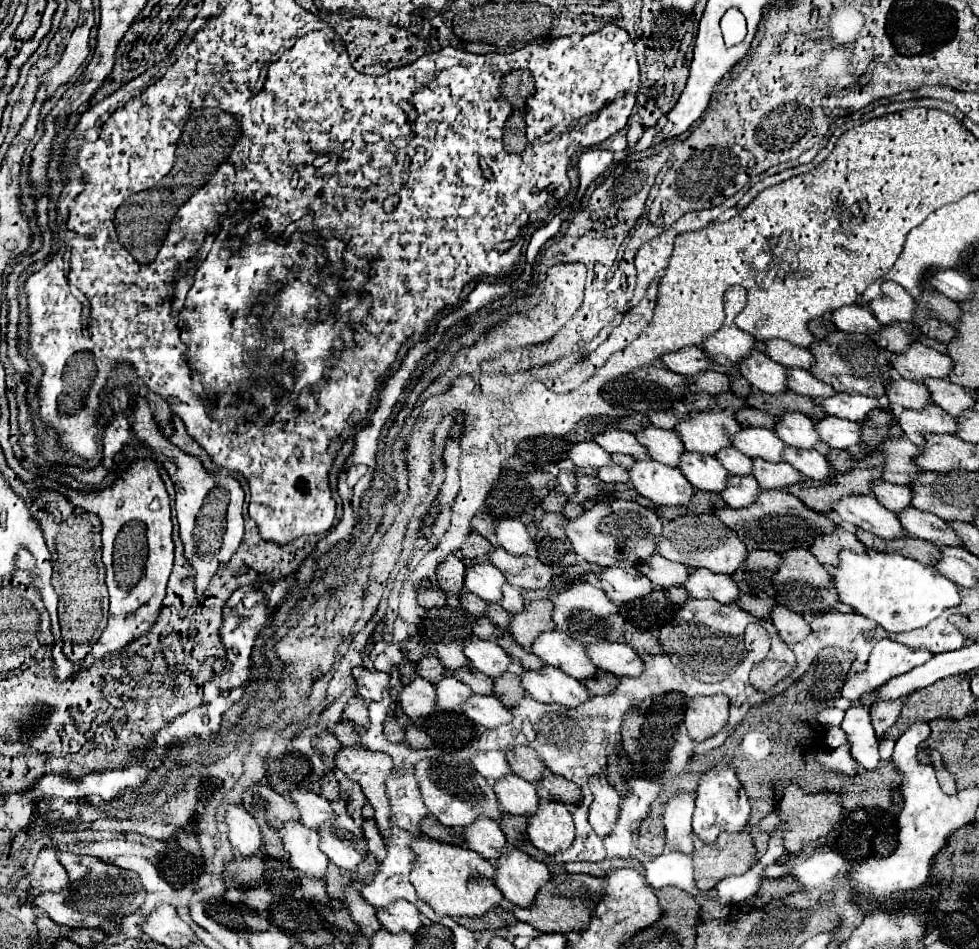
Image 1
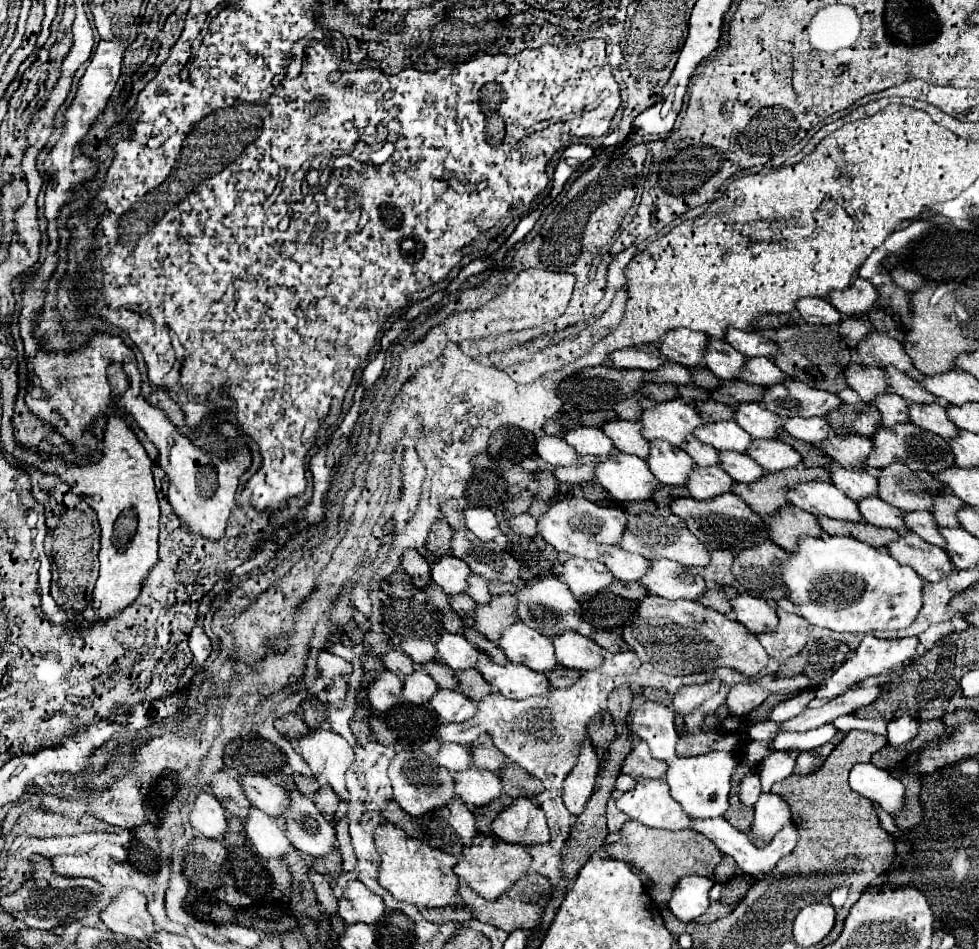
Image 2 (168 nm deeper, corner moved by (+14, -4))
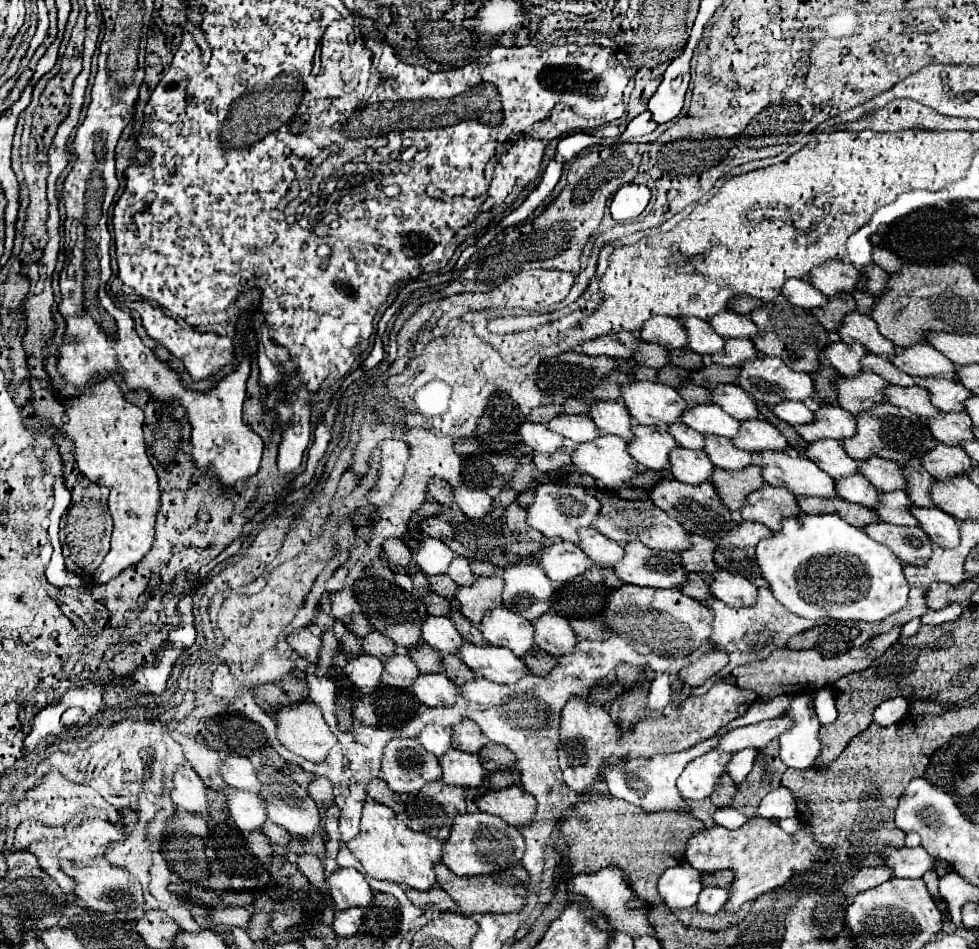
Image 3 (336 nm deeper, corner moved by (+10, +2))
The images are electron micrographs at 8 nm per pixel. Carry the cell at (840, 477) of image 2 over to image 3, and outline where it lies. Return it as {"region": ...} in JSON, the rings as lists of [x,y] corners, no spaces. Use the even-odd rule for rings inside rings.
{"region":[[[823,438],[823,440],[811,442],[807,446],[805,454],[831,478],[843,478],[845,474],[859,472],[857,462],[853,458],[849,458],[845,454],[845,450],[841,450],[841,442],[837,442],[837,440]]]}

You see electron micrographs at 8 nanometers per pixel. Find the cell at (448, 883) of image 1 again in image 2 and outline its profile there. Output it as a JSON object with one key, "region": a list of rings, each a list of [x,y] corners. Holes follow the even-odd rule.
{"region":[[[385,824],[383,828],[377,828],[375,840],[377,840],[379,856],[381,856],[377,882],[385,886],[395,900],[413,904],[417,908],[421,906],[443,908],[443,906],[455,904],[455,898],[459,896],[459,878],[453,872],[457,864],[457,858],[453,854],[445,854],[437,848],[431,848],[423,844],[421,840],[407,836],[401,828],[393,824]]]}

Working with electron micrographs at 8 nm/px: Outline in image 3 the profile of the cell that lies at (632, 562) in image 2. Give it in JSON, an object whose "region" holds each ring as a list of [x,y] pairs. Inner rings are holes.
{"region":[[[579,528],[579,542],[577,546],[599,566],[611,566],[613,562],[617,562],[617,558],[621,558],[621,544],[605,538],[603,534],[599,534],[593,528]]]}

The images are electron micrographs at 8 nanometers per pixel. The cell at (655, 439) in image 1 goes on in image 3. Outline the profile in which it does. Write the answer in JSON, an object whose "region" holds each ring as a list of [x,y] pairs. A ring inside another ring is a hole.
{"region":[[[597,400],[587,414],[595,422],[595,426],[605,434],[615,434],[623,440],[629,440],[633,436],[633,420],[629,418],[629,412],[625,410],[625,406],[621,406],[621,402]]]}

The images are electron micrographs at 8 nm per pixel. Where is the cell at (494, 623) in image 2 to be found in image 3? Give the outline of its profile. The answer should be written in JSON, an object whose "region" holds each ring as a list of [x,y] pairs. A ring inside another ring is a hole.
{"region":[[[477,576],[473,586],[459,586],[455,598],[461,614],[477,624],[481,622],[481,614],[485,614],[485,610],[501,606],[501,590],[503,582],[499,576]]]}

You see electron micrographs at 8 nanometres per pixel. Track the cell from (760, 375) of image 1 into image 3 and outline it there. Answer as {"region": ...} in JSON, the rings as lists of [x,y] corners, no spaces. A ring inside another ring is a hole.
{"region":[[[681,316],[679,318],[683,328],[687,330],[687,346],[697,354],[715,354],[723,348],[725,340],[717,336],[709,324],[695,316]]]}

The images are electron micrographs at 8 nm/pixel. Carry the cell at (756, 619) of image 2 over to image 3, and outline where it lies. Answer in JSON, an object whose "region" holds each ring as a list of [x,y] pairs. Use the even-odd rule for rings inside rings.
{"region":[[[717,568],[711,580],[711,594],[733,608],[741,608],[753,602],[753,594],[757,594],[757,586],[739,574],[731,574],[727,570]]]}

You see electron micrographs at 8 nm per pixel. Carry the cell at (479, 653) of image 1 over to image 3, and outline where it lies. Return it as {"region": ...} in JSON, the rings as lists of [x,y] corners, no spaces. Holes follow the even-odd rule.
{"region":[[[429,616],[421,624],[421,638],[431,648],[449,654],[457,654],[457,646],[461,646],[463,640],[447,616]]]}

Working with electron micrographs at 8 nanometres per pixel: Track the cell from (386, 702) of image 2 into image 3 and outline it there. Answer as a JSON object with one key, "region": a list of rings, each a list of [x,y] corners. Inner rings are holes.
{"region":[[[361,654],[349,660],[349,664],[343,668],[343,674],[361,690],[361,692],[373,692],[381,682],[381,670],[383,662],[379,658]]]}

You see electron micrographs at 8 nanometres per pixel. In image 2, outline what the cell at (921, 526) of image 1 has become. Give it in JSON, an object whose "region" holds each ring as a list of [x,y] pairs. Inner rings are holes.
{"region":[[[871,496],[869,500],[861,500],[859,502],[859,512],[861,516],[865,518],[865,522],[873,524],[873,526],[881,526],[881,528],[891,528],[895,532],[899,532],[901,536],[905,534],[911,534],[907,524],[905,524],[905,518],[903,518],[903,512],[899,508],[893,508],[891,504],[883,502],[881,498],[877,496]]]}

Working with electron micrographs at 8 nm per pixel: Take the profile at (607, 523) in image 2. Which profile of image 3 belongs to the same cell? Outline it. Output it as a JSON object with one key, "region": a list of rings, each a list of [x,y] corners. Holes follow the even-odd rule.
{"region":[[[539,484],[535,486],[535,500],[527,506],[527,524],[547,538],[563,538],[569,542],[577,542],[577,528],[593,526],[599,514],[599,500],[587,494],[581,486],[569,484]]]}

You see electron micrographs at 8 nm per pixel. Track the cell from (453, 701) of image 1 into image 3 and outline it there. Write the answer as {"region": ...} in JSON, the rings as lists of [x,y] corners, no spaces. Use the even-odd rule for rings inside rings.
{"region":[[[393,654],[383,668],[381,682],[387,686],[397,686],[397,688],[409,688],[413,684],[413,678],[417,678],[419,668],[407,654]]]}

